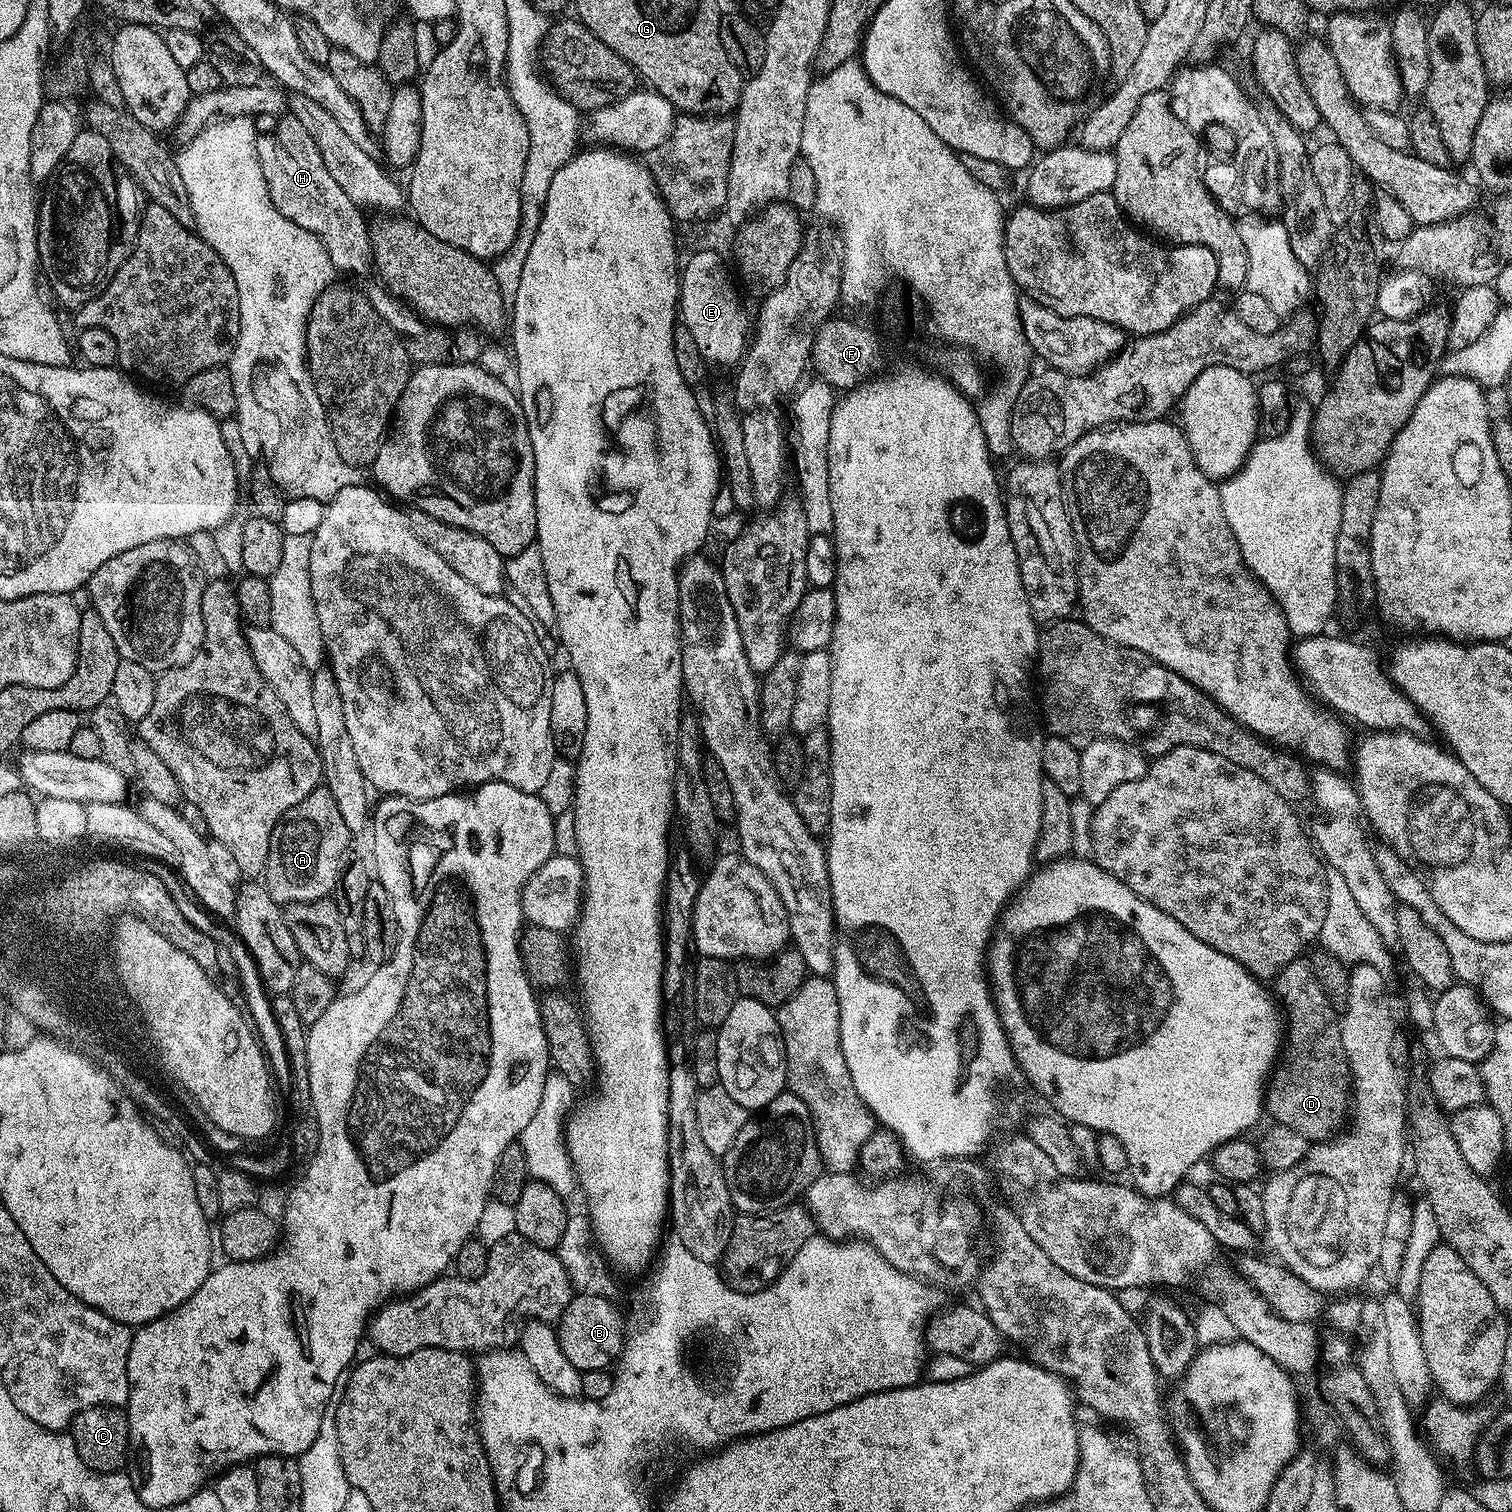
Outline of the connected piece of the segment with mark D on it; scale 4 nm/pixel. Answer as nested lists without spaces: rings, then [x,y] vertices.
[[[1307,959],[1286,965],[1274,977],[1275,984],[1274,995],[1290,1017],[1290,1031],[1282,1059],[1271,1073],[1264,1107],[1275,1123],[1302,1134],[1309,1142],[1324,1142],[1339,1133],[1350,1116],[1352,1075],[1346,1062],[1346,1050],[1342,1050],[1340,1016],[1328,1001],[1329,993],[1320,980],[1314,978],[1314,970]]]

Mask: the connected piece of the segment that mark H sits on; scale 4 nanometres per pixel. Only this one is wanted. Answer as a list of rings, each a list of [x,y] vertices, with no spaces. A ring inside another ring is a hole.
[[[284,114],[276,121],[272,132],[257,135],[258,158],[262,162],[262,174],[270,190],[274,206],[290,222],[302,226],[302,230],[315,232],[324,249],[330,254],[330,262],[341,273],[364,272],[373,267],[369,225],[364,225],[361,209],[334,182],[314,138],[306,134],[306,126],[290,114]]]

